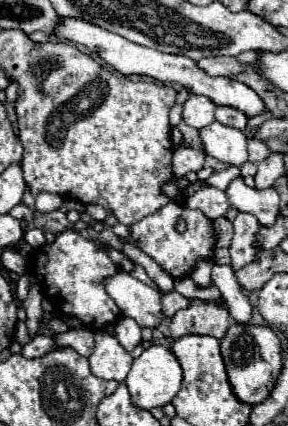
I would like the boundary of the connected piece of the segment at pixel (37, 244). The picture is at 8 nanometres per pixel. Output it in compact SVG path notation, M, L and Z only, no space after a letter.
M35 228L26 230L23 237L35 250L41 249L47 244L44 232L40 229Z

